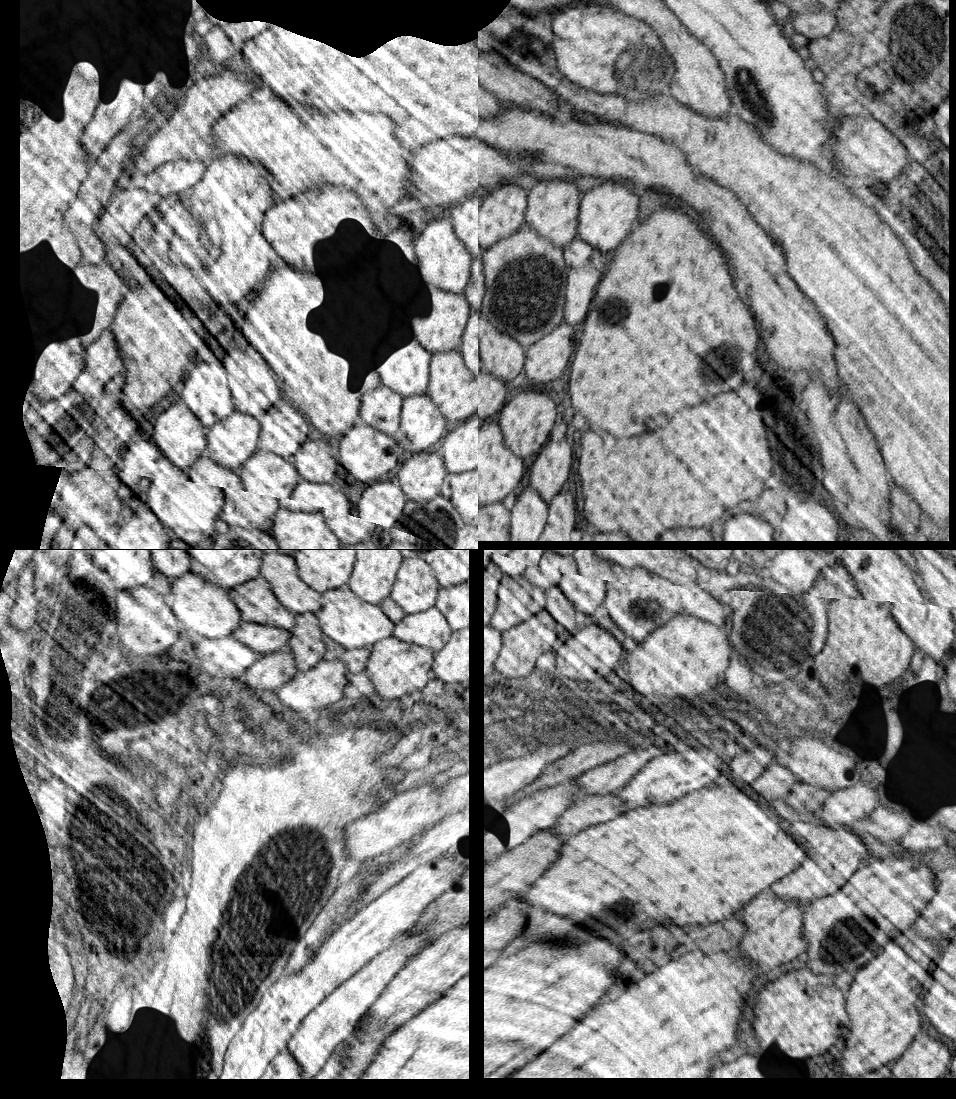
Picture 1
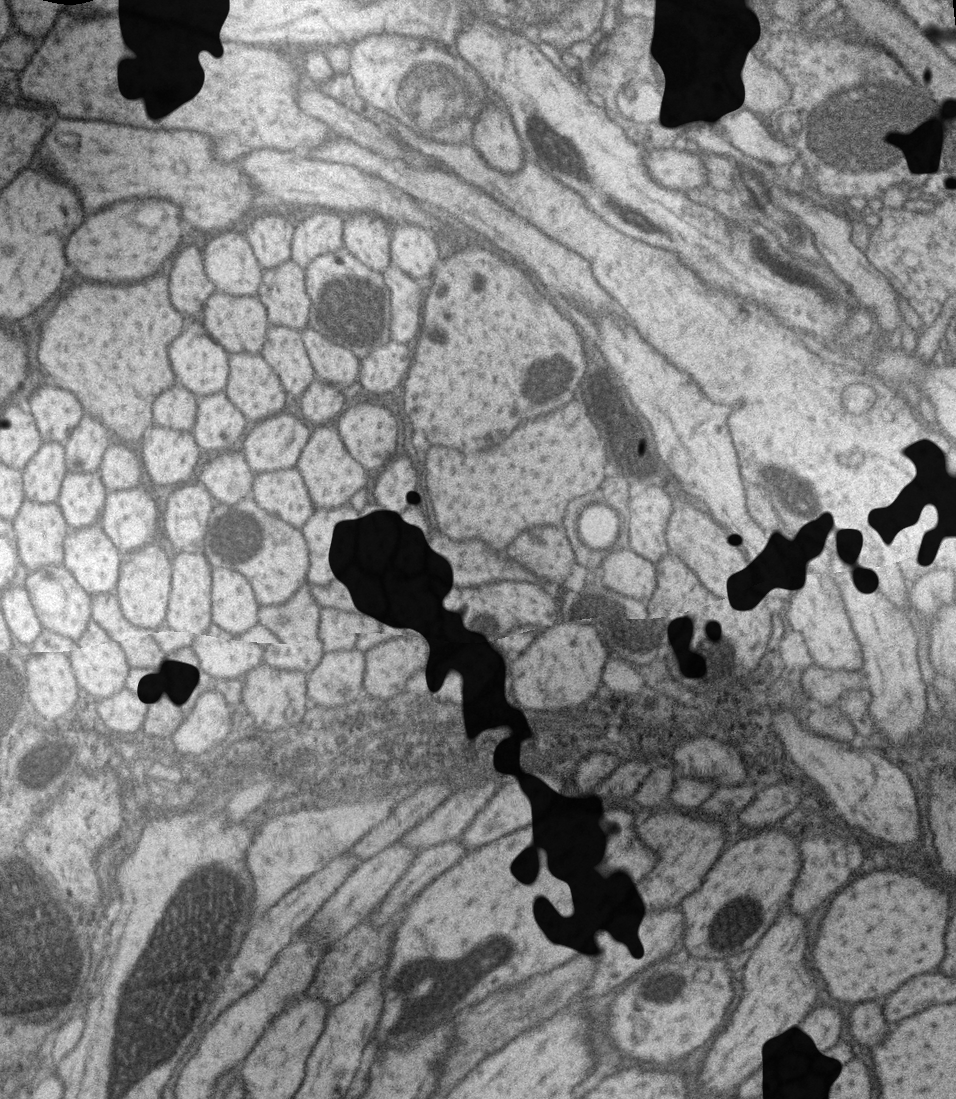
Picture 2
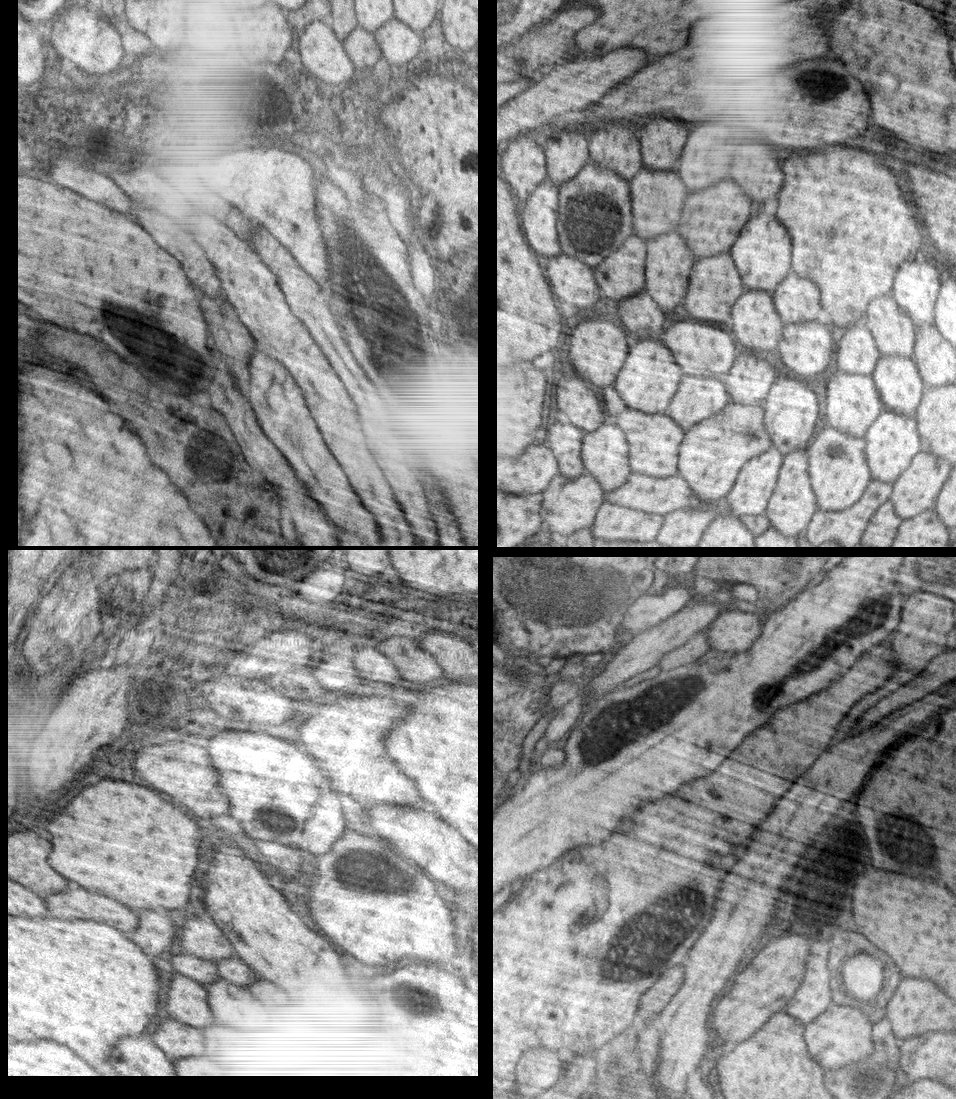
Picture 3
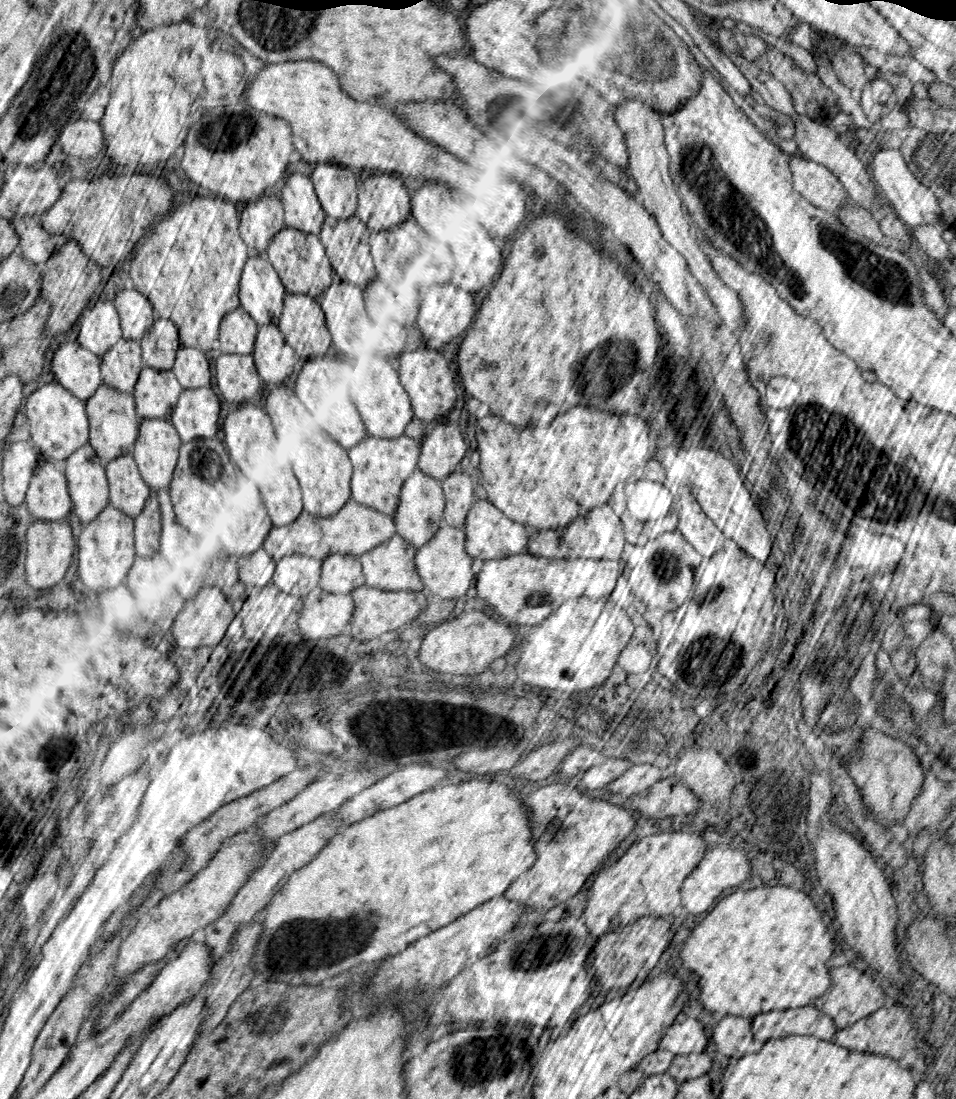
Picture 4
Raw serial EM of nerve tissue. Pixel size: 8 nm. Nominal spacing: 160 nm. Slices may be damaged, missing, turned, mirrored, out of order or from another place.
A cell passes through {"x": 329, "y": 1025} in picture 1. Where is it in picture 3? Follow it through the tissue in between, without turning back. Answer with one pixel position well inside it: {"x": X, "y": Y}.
{"x": 279, "y": 406}

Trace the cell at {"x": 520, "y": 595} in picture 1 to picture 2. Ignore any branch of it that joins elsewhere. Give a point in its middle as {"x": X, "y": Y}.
{"x": 337, "y": 628}

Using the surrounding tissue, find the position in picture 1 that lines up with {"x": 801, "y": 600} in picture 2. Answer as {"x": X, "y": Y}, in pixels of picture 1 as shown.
{"x": 944, "y": 641}

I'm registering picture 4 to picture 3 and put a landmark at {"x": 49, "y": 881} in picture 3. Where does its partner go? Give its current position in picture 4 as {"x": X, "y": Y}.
{"x": 845, "y": 996}

